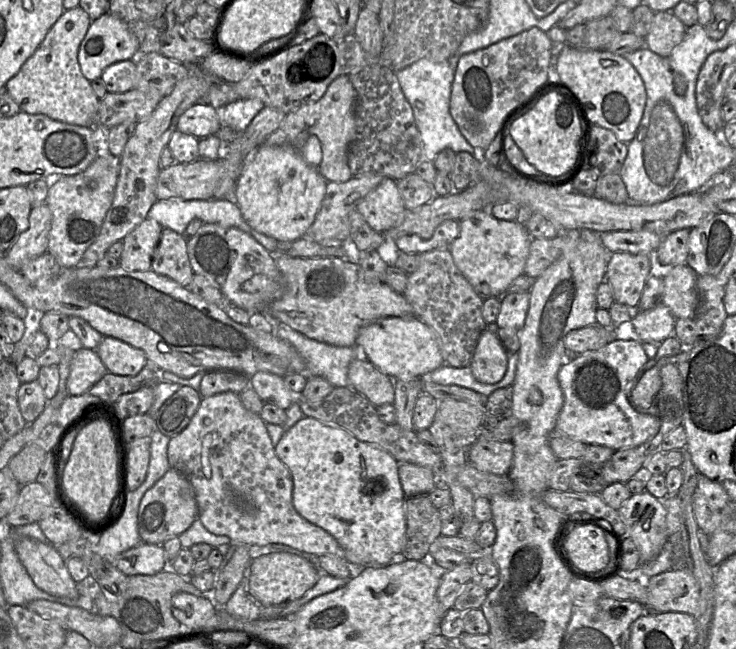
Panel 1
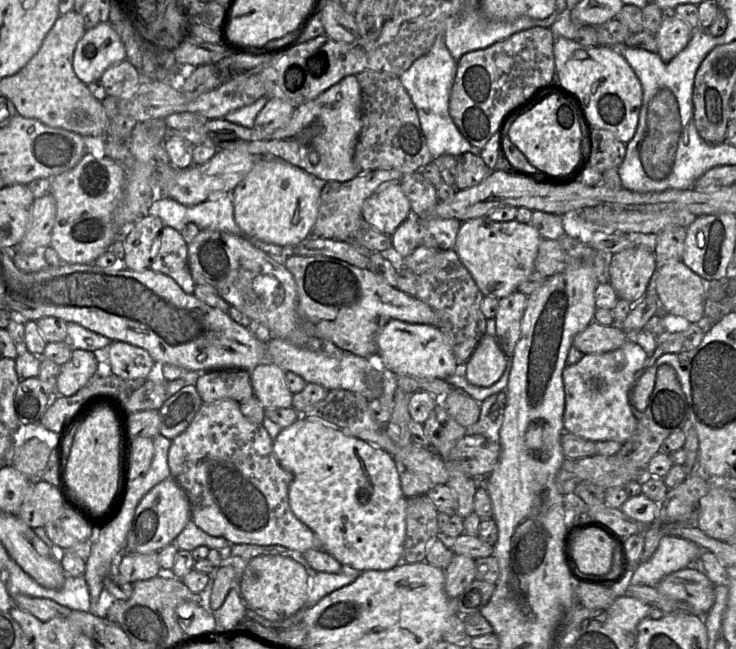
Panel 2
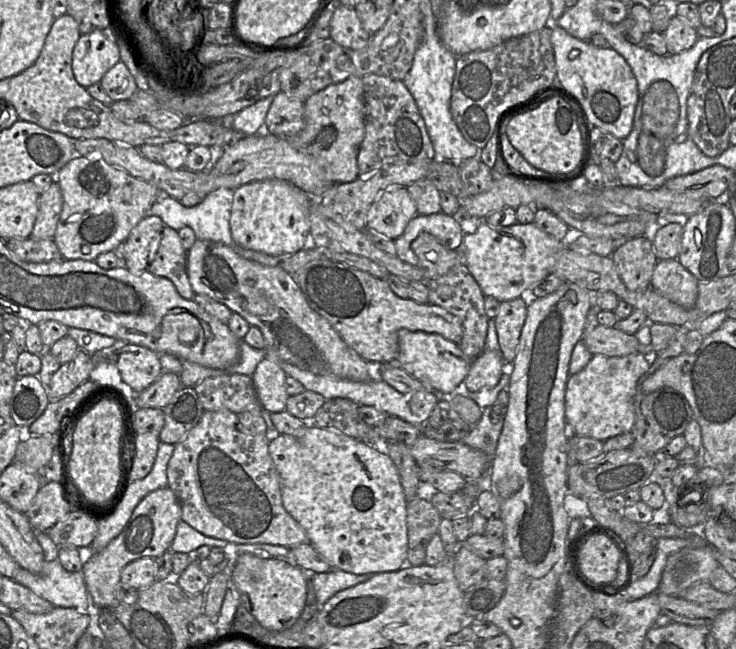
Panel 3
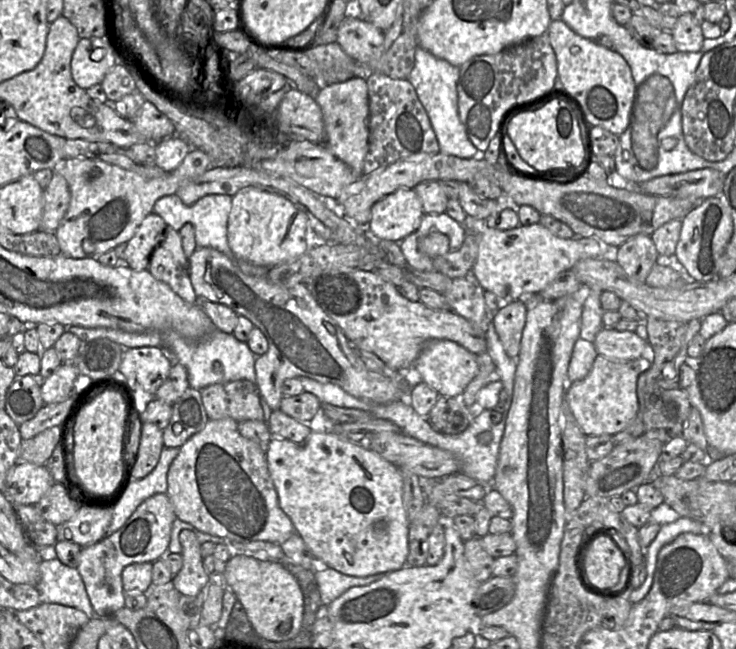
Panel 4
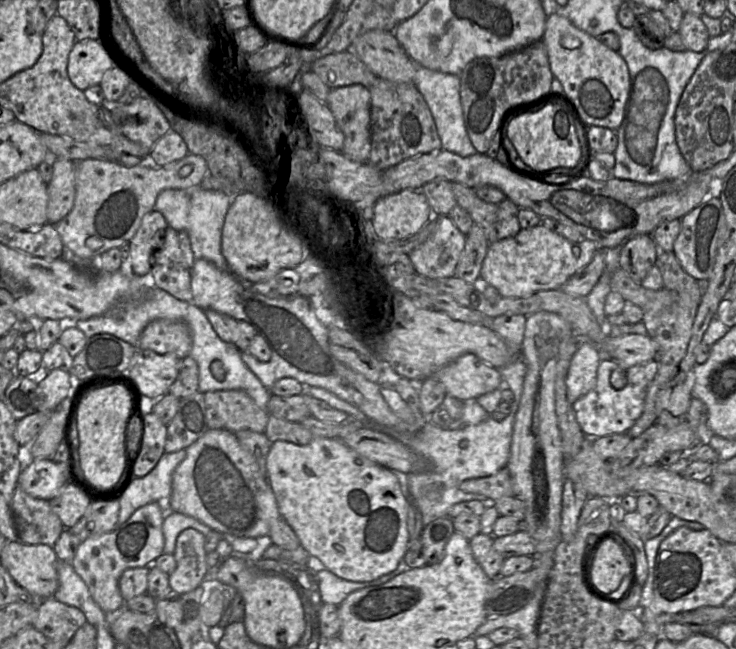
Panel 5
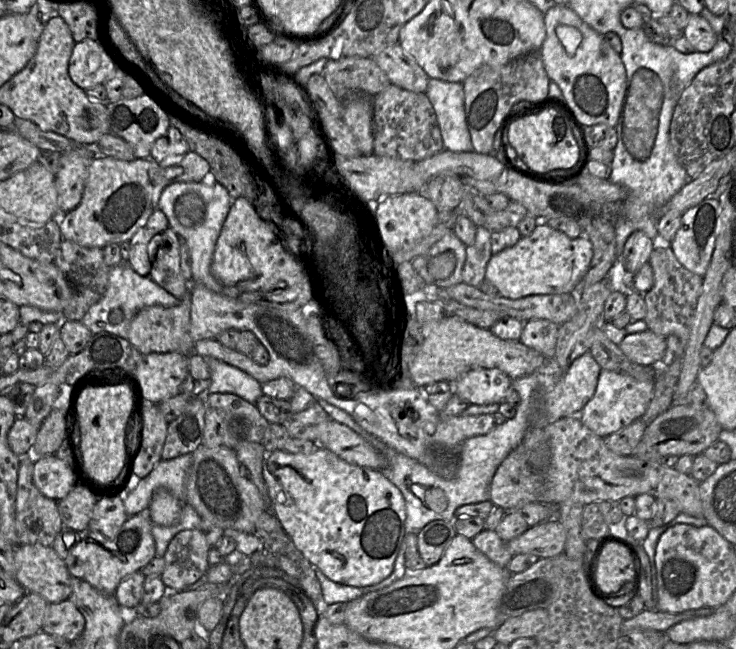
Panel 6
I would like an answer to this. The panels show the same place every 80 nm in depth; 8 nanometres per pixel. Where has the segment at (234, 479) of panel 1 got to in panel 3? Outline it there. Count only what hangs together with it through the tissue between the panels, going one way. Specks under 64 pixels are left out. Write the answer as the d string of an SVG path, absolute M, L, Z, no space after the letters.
M229 410L205 411L198 424L178 443L167 467L168 487L178 498L181 519L208 537L238 544L294 547L309 543L304 529L282 503L280 479L269 455L266 435L248 435L238 429L238 415Z

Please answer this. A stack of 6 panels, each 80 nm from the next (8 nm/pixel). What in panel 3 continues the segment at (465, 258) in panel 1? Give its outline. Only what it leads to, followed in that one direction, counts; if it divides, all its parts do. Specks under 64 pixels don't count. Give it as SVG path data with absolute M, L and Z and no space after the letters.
M481 221L475 232L464 235L461 250L464 263L484 296L491 296L502 302L529 295L539 282L552 273L558 253L564 246L563 242L548 235L534 223L516 223L507 227L493 227L485 221Z

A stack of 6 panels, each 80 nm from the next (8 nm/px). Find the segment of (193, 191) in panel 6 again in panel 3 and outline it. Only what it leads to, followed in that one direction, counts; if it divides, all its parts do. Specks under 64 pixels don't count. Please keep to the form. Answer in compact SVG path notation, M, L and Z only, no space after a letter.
M217 189L209 193L199 204L193 207L185 207L174 197L162 195L147 212L147 216L160 217L166 226L176 231L183 227L191 227L197 240L219 242L235 251L235 247L238 245L234 242L230 232L233 191L230 189Z

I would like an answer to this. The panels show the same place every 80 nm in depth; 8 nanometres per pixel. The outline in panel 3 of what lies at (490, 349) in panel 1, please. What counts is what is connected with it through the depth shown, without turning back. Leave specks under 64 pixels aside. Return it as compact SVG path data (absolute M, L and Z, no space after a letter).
M484 349L471 360L464 387L470 392L494 387L503 374L504 362L500 353Z

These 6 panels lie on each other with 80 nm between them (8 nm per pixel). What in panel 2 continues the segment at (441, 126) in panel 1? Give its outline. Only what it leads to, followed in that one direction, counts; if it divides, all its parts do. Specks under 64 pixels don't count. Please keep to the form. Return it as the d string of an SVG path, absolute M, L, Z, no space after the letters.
M438 37L431 49L419 57L399 77L416 107L420 125L425 135L428 149L433 159L449 154L457 157L470 152L480 156L481 149L472 146L461 134L449 114L449 101L457 71L457 61L451 56L443 37Z

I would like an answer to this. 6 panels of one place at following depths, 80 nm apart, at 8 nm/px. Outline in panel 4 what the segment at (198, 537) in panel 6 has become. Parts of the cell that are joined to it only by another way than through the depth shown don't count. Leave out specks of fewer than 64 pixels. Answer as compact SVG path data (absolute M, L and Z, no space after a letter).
M182 530L179 541L182 547L183 566L179 573L173 576L171 585L184 595L196 595L211 579L211 575L203 566L201 543L190 530Z

